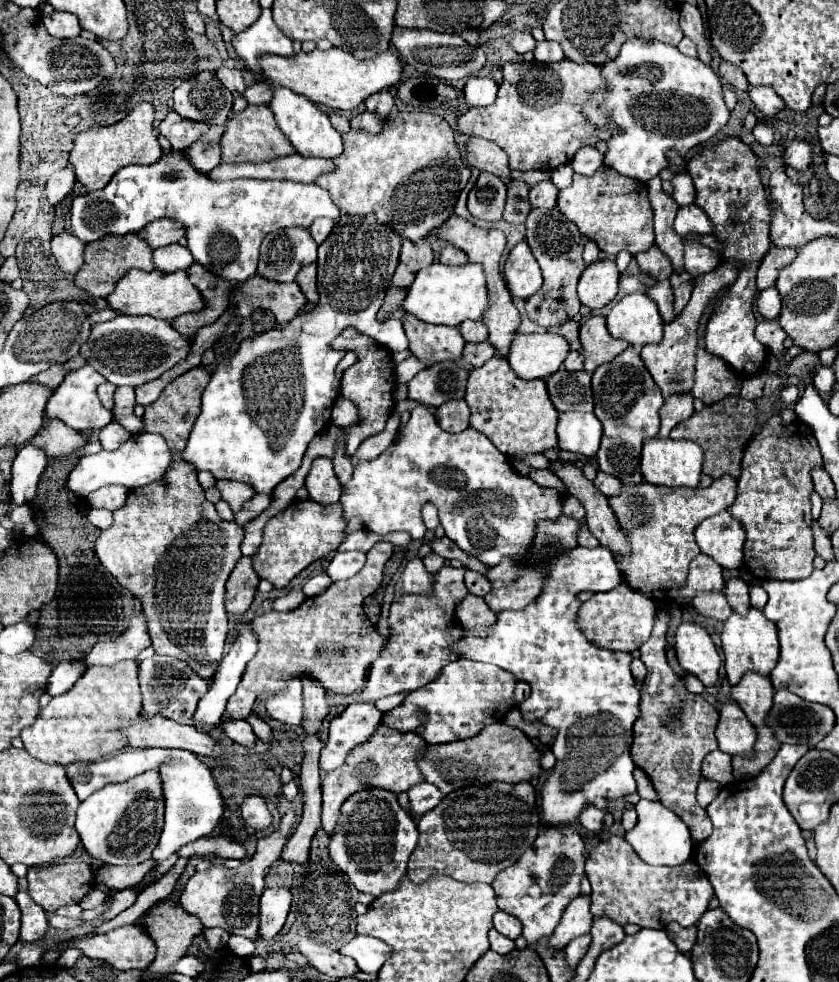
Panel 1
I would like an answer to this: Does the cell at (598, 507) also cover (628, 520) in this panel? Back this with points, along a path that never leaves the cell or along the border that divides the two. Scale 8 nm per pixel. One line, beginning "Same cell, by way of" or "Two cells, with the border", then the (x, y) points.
Two cells, with the border (608, 498), (617, 523), (626, 535), (628, 546), (630, 546), (628, 553), (612, 552)

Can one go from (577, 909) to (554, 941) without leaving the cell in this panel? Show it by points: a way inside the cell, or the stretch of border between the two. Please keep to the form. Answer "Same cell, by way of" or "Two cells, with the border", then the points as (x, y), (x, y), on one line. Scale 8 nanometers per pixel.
Same cell, by way of (574, 926)

